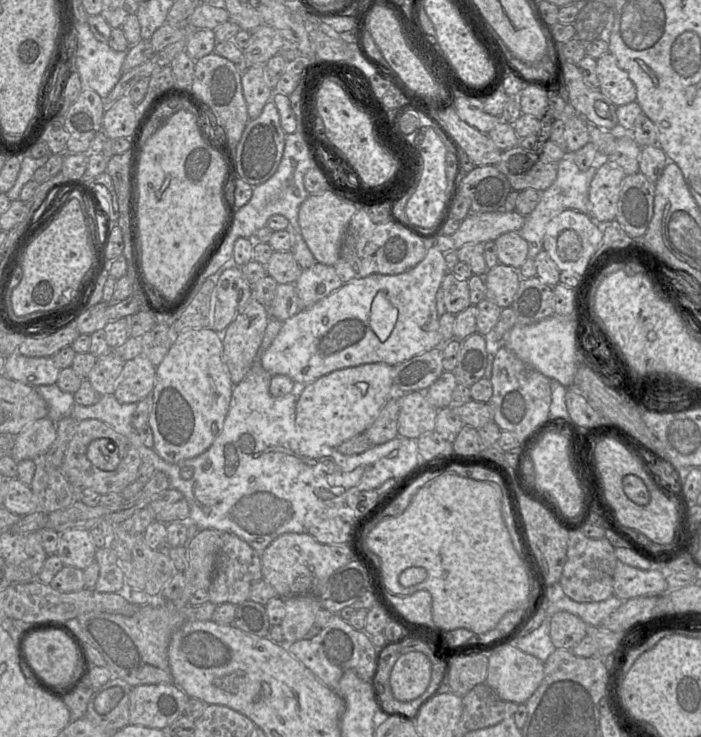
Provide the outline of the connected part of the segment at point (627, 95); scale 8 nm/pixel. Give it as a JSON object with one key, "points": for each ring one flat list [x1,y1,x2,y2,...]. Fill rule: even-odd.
{"points":[[606,53,597,59,597,76,600,82,600,91,616,106,623,106,636,101,636,87,627,73,619,67,613,54]]}

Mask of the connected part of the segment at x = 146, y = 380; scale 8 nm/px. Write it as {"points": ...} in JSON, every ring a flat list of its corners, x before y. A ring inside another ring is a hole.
{"points":[[142,354,125,361,114,396,121,403,138,403,153,391,156,367]]}

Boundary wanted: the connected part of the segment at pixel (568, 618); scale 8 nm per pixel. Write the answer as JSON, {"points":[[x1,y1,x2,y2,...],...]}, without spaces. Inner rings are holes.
{"points":[[560,611,550,618,549,635,556,649,572,649,587,635,587,624,576,615]]}

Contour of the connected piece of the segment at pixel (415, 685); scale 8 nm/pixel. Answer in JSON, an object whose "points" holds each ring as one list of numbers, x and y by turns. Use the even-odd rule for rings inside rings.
{"points":[[422,652,402,654,395,662,390,674,390,688,394,697,403,702,421,696,429,686,432,665]]}

